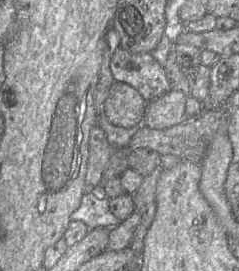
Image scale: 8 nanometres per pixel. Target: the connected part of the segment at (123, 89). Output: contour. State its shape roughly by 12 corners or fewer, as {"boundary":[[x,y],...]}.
{"boundary":[[115,81],[101,113],[119,127],[143,124],[147,101]]}

